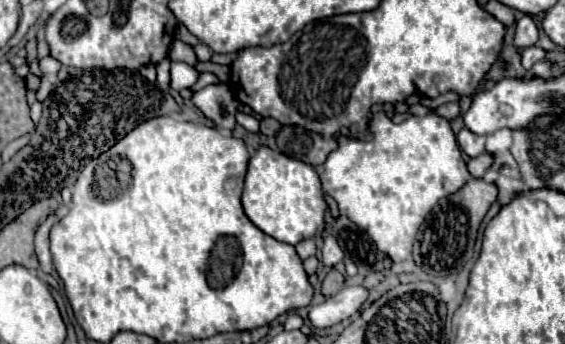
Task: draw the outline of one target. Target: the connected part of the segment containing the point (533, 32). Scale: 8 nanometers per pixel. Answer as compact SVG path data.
M523 16L517 22L517 32L515 32L515 46L517 48L529 48L537 42L537 26L531 20L531 16Z

